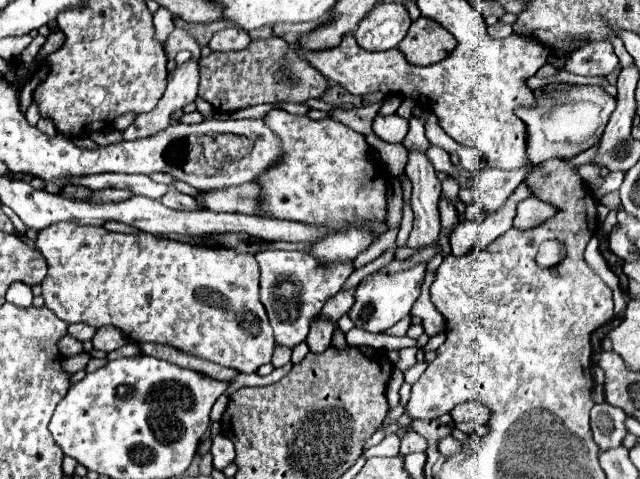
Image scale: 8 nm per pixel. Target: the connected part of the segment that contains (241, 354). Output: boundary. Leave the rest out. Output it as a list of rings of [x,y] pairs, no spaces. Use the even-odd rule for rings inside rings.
[[[77,222],[51,224],[37,232],[37,240],[49,266],[47,278],[41,284],[45,306],[67,324],[83,322],[93,328],[115,326],[131,342],[167,344],[245,374],[257,372],[259,366],[271,362],[275,340],[265,308],[259,302],[259,268],[255,256],[227,248],[193,246],[147,232],[137,236],[117,234]]]

